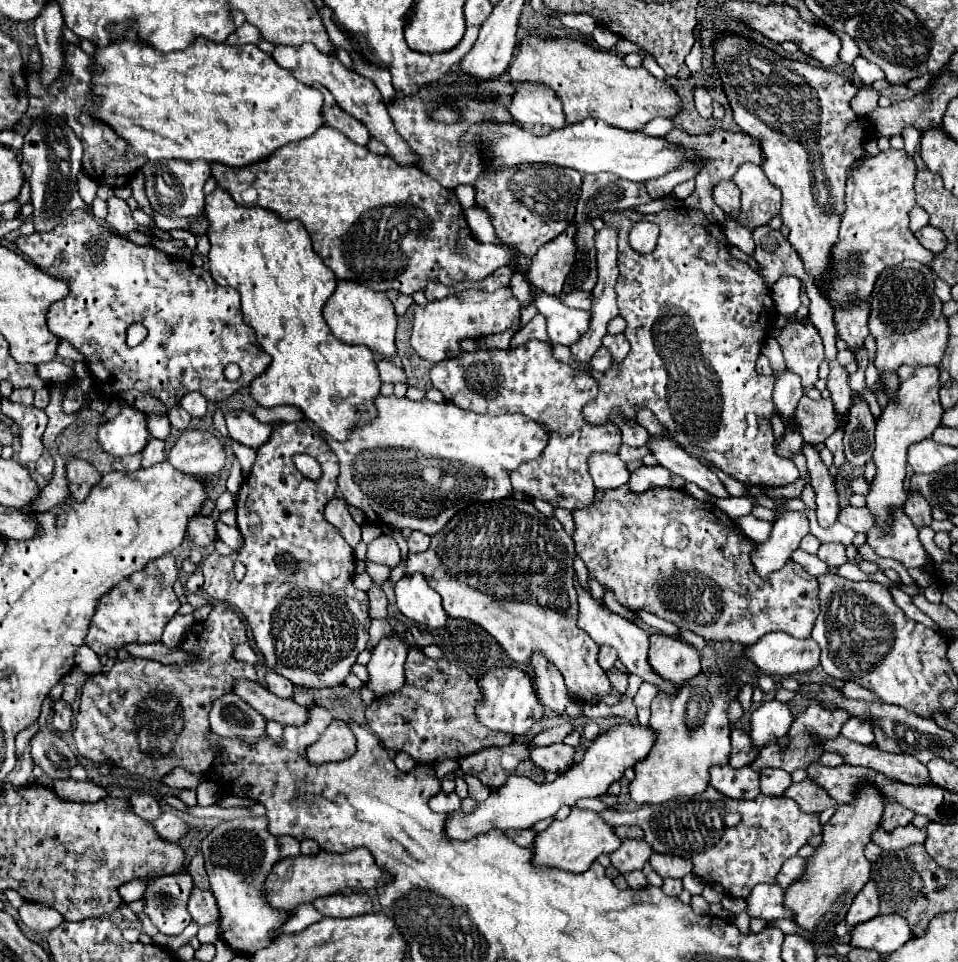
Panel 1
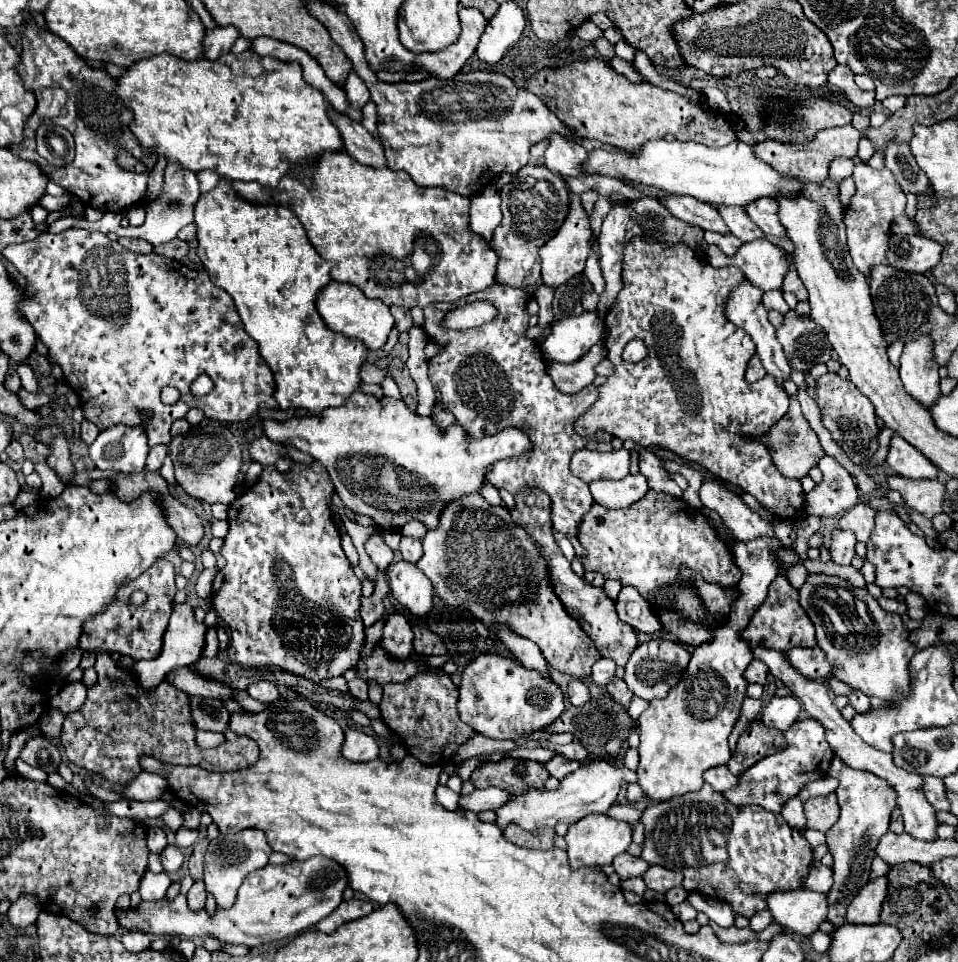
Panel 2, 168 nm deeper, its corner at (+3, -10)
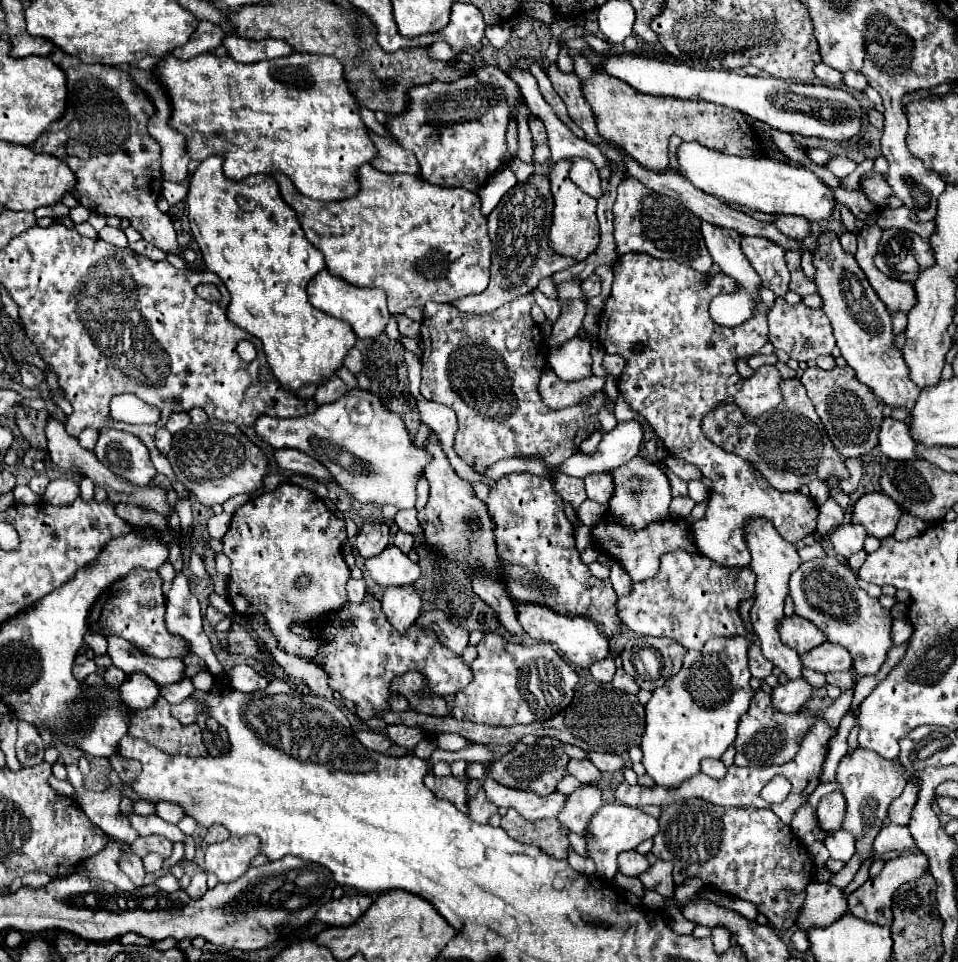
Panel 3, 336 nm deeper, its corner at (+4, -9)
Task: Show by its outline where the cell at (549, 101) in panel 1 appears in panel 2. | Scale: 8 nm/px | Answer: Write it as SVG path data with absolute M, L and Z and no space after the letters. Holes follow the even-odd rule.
M558 134L550 138L550 146L544 154L544 164L550 172L560 176L572 176L582 178L588 176L586 170L582 170L582 162L586 162L586 148L578 142L570 142Z

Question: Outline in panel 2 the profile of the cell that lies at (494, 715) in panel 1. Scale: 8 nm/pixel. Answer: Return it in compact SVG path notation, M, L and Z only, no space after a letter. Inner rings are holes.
M484 652L462 672L458 714L462 722L488 738L516 740L554 722L564 712L564 700L562 688L552 678L542 678L538 670L526 670L512 658Z

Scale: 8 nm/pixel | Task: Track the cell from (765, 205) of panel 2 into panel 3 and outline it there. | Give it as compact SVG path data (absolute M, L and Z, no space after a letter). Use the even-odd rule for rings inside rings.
M775 213L773 215L773 225L787 237L791 239L797 239L797 241L803 241L809 233L809 223L803 219L803 217L797 217L797 215L781 215L781 213Z

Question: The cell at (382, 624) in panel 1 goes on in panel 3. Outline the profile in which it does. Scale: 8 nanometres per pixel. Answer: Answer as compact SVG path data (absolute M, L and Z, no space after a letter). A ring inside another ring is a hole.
M351 579L347 583L347 595L351 603L363 603L365 599L365 581L363 579Z

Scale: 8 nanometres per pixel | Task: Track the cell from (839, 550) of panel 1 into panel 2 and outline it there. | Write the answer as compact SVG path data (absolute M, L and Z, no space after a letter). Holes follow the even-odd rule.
M836 528L832 532L832 542L830 542L830 556L832 562L840 566L850 566L850 560L856 556L856 534L850 530L840 530Z

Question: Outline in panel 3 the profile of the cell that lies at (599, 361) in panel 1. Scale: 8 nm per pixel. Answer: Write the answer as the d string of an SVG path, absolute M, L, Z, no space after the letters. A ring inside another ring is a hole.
M605 355L605 359L603 359L605 371L607 371L609 375L613 375L613 377L619 377L619 375L621 375L623 365L625 365L625 359L619 357L619 355Z

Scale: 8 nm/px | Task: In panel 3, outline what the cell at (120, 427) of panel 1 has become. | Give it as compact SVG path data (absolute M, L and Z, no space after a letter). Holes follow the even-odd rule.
M103 429L99 431L99 441L93 453L105 467L133 485L149 485L155 477L149 451L135 435L117 429Z

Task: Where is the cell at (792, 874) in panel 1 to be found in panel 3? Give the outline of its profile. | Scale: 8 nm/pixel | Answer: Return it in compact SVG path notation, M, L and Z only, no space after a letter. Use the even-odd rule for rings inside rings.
M853 855L851 857L851 861L837 873L837 875L833 875L833 879L831 879L831 885L837 885L839 889L845 889L851 881L853 881L853 877L855 877L855 873L859 871L859 867L861 867L861 857L857 857L857 855Z

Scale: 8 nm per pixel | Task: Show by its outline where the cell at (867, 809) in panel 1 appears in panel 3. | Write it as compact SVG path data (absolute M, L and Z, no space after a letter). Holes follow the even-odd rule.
M857 747L851 755L843 757L835 781L841 785L841 793L847 801L847 813L843 819L843 831L849 831L855 837L855 851L861 855L861 861L873 855L873 839L887 821L887 809L893 799L897 799L905 789L905 777L901 777L903 767L897 761L885 761L877 753Z

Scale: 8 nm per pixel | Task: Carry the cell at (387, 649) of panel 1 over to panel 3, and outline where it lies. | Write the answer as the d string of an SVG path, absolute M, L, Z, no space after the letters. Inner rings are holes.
M387 587L381 603L383 603L385 617L399 633L407 633L409 627L419 617L421 597L415 593L413 587L411 589L389 589Z

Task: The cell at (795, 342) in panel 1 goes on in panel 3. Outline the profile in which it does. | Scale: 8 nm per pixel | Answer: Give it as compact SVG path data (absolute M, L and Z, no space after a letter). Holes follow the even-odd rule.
M783 297L775 299L775 307L769 311L769 341L775 349L783 349L789 357L797 361L815 361L819 355L831 355L835 347L835 337L831 333L829 319L821 309L805 307L803 303L789 305Z

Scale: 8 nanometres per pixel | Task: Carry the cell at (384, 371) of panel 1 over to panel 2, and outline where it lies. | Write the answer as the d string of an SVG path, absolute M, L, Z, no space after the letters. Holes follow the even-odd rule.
M364 362L362 368L360 368L360 378L362 378L364 382L368 382L368 384L380 384L380 382L384 380L384 376L386 376L386 374L384 374L380 368L376 368L374 364Z

